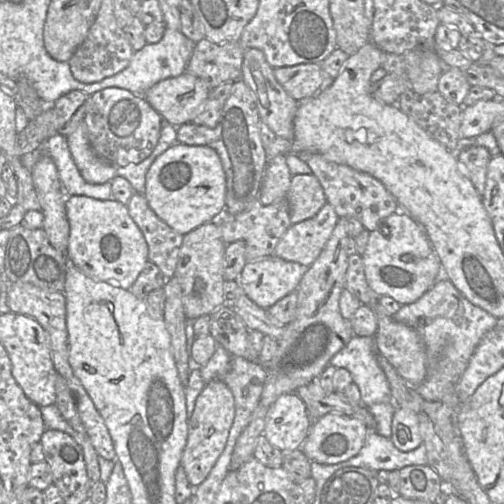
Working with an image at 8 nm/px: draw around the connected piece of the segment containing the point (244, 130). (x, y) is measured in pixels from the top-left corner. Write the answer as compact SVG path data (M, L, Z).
M239 78L234 82L218 122L214 128L196 125L192 122L177 127L177 142L189 146L213 148L220 157L226 177L225 212L235 216L258 198L268 158L260 137L260 116L254 94Z

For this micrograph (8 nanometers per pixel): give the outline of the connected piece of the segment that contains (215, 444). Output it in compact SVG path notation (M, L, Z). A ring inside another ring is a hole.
M220 380L206 383L197 397L191 417L188 418L187 439L180 460L180 467L184 469L187 479L193 488L205 480L222 454L234 416L234 398L228 386Z

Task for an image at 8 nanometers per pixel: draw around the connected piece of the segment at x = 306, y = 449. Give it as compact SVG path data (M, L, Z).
M328 413L312 423L302 451L311 462L337 464L354 457L368 433L369 428L361 420Z

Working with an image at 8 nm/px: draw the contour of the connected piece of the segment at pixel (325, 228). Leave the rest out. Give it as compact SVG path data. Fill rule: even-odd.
M327 202L314 217L292 224L277 244L274 255L308 268L322 252L339 219Z

